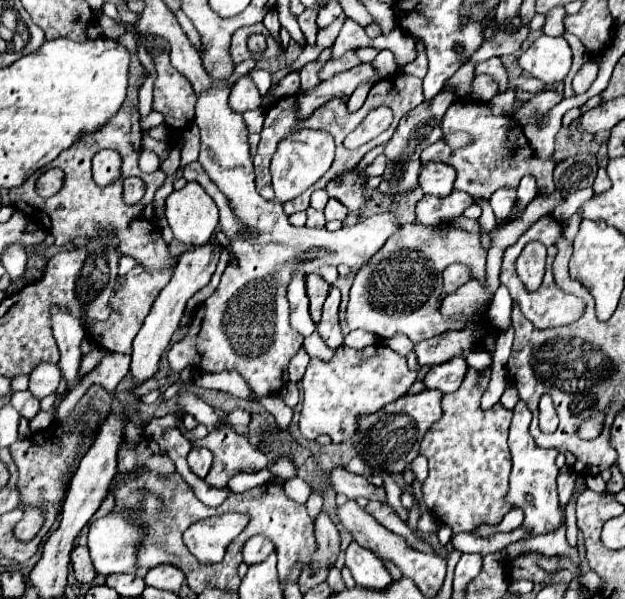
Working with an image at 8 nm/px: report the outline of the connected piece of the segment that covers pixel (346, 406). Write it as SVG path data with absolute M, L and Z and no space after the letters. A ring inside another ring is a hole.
M373 344L363 350L339 346L333 360L323 362L313 358L301 380L303 406L299 430L305 438L313 440L319 434L329 434L333 442L343 442L355 436L357 416L379 412L385 404L401 398L415 382L417 372L407 368L407 358L393 352L385 344Z

